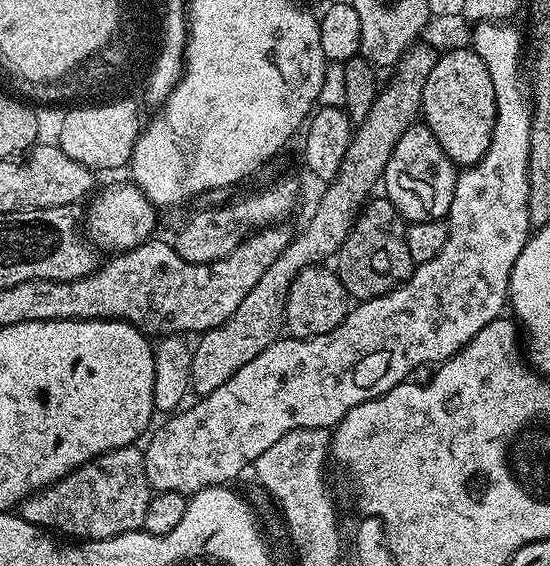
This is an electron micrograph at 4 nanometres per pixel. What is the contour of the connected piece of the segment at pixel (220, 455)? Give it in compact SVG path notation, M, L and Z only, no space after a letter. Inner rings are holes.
M510 21L475 22L472 27L474 29L472 49L480 57L480 61L484 61L484 65L488 69L488 77L492 77L492 85L496 93L496 125L492 129L492 141L488 145L484 157L480 157L478 163L465 168L458 176L448 216L448 241L444 241L444 249L440 249L440 253L436 253L436 257L432 257L432 261L417 264L414 272L410 274L409 281L399 285L395 291L390 291L387 295L381 295L375 299L363 299L357 305L351 306L350 311L344 317L344 321L336 329L311 339L278 338L272 345L268 345L268 349L264 349L264 353L256 353L256 357L252 357L252 361L248 361L248 365L243 365L236 373L232 373L232 377L228 377L228 381L224 381L224 385L212 389L212 393L203 395L197 401L194 401L198 403L192 404L193 402L191 402L185 409L171 414L167 418L170 420L154 436L151 434L144 443L145 469L148 473L150 486L155 492L171 491L172 493L180 493L181 495L192 497L196 492L203 491L205 487L221 487L233 484L235 482L233 479L245 467L246 470L253 468L257 458L266 449L276 444L276 441L280 440L280 437L283 437L284 434L296 429L308 429L309 427L327 429L337 427L339 421L346 416L347 411L351 411L353 407L360 405L364 401L375 399L384 393L388 393L400 383L407 382L413 376L410 374L417 367L422 367L425 363L441 365L446 360L451 359L460 348L468 345L468 341L472 341L472 337L476 337L476 333L480 333L480 329L484 329L492 320L499 318L503 314L504 308L508 303L510 278L512 277L512 269L516 265L516 257L520 257L526 240L532 234L530 210L528 209L528 193L530 192L528 161L530 160L532 99L528 94L527 80L526 83L522 80L522 35L513 27L512 23Z

